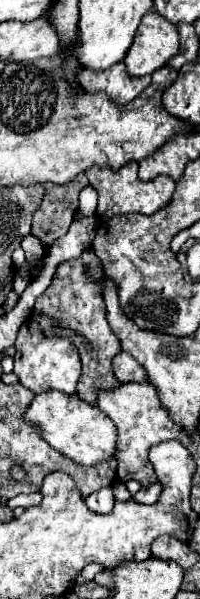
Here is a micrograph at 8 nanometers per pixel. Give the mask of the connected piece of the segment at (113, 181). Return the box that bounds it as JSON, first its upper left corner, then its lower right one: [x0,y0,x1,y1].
[86,162,176,220]

